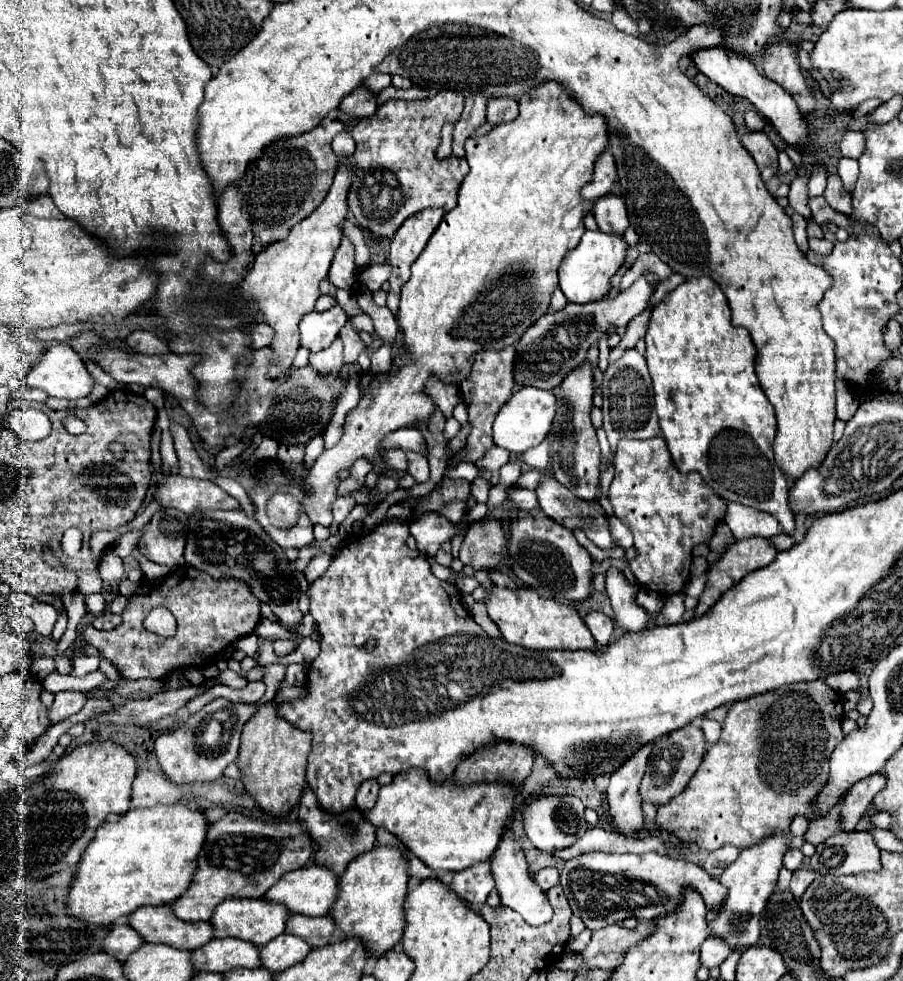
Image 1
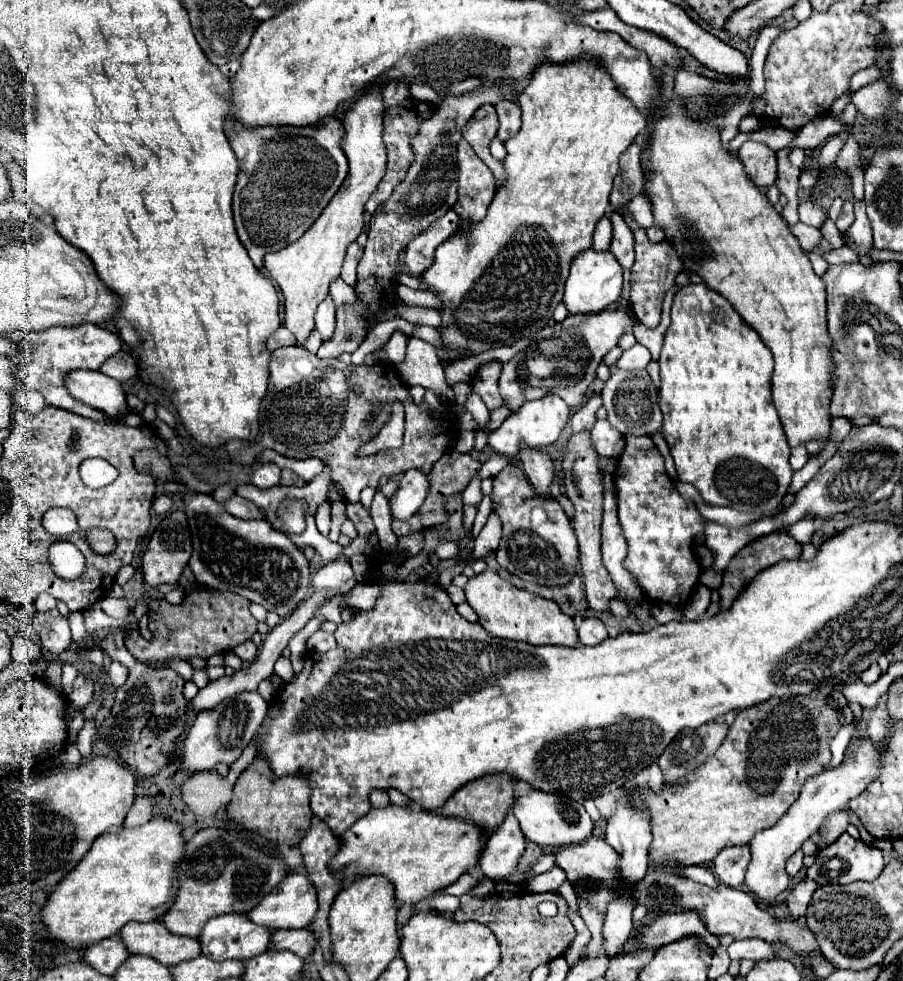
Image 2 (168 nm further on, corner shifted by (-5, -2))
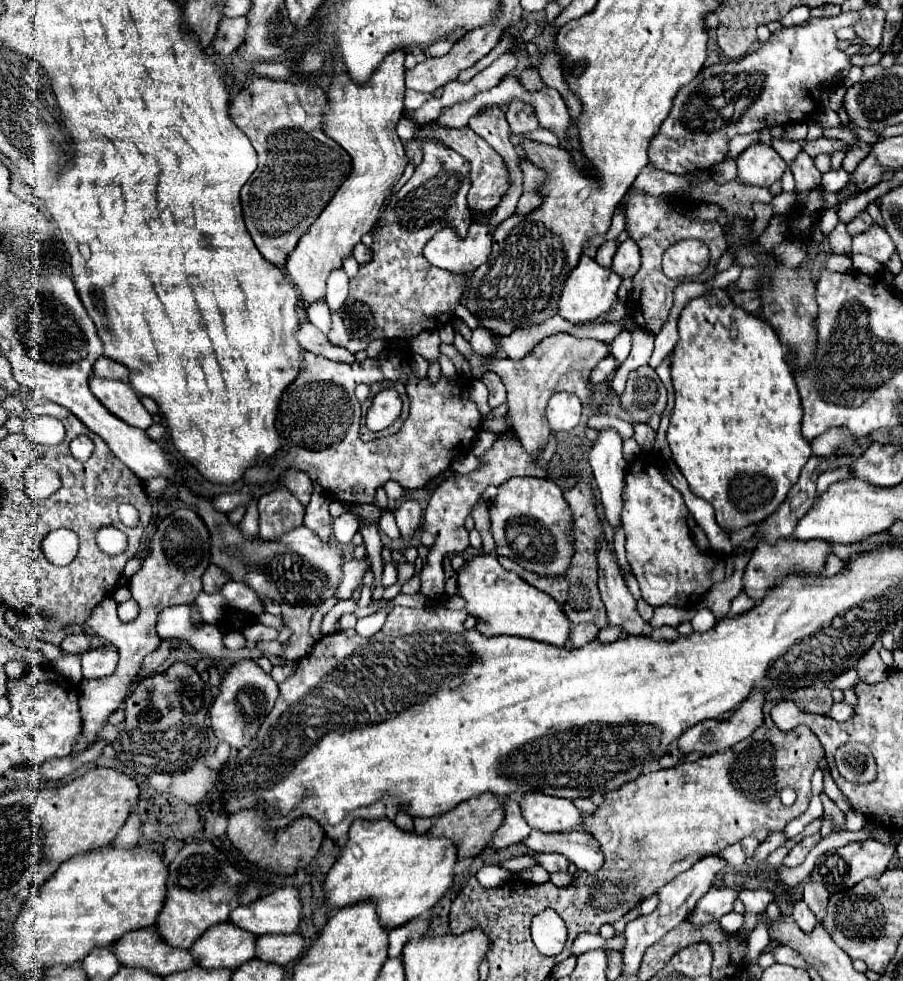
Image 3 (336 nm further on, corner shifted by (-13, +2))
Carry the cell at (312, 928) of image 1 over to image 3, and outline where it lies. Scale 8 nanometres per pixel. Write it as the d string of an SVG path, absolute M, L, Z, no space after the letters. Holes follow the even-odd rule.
M298 933L292 935L270 935L258 937L256 941L256 959L276 965L288 965L296 961L304 951L304 939Z

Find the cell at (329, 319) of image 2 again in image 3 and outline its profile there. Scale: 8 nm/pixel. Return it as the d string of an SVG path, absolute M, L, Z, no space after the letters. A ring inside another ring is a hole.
M336 269L330 273L326 281L326 303L330 311L340 309L348 295L348 275L342 269Z

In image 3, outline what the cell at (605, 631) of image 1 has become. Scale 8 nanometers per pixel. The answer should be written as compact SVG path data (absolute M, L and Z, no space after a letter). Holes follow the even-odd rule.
M590 623L576 625L576 627L570 629L570 639L568 639L566 647L572 647L572 649L584 647L586 643L590 643L590 641L596 639L596 633L598 633L598 627L596 625L590 625Z

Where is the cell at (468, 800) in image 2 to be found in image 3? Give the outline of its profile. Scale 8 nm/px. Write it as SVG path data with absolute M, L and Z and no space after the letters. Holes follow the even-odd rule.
M484 793L484 795L476 797L476 799L468 799L468 801L460 803L452 811L440 815L436 825L428 833L432 837L448 837L454 843L456 851L458 851L458 861L462 861L462 859L474 857L474 855L484 851L486 843L490 841L490 837L496 833L498 825L502 823L502 817L504 817L502 799L498 799L492 793Z

